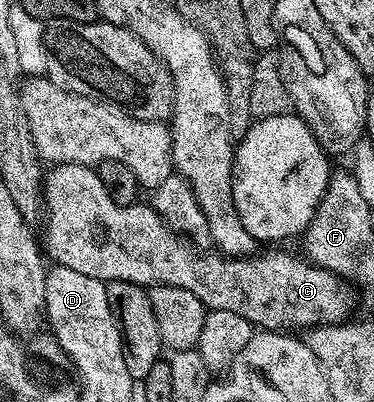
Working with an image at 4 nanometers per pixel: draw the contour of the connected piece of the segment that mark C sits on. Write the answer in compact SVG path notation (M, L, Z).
M76 163L52 166L45 175L45 219L46 215L47 235L43 237L46 254L50 258L52 255L58 266L77 269L77 273L102 279L106 284L129 281L148 289L158 286L189 289L189 293L196 295L208 309L229 309L229 313L241 313L241 317L265 331L291 333L296 330L294 327L329 327L333 323L346 323L353 315L351 310L355 307L356 288L342 275L334 275L329 269L318 267L302 254L275 251L279 249L263 249L263 252L260 250L242 257L228 257L222 253L207 255L211 253L204 253L191 244L190 239L170 231L154 207L146 202L136 201L127 207L117 205L117 201L109 197L105 185L101 185L101 177L95 167Z

